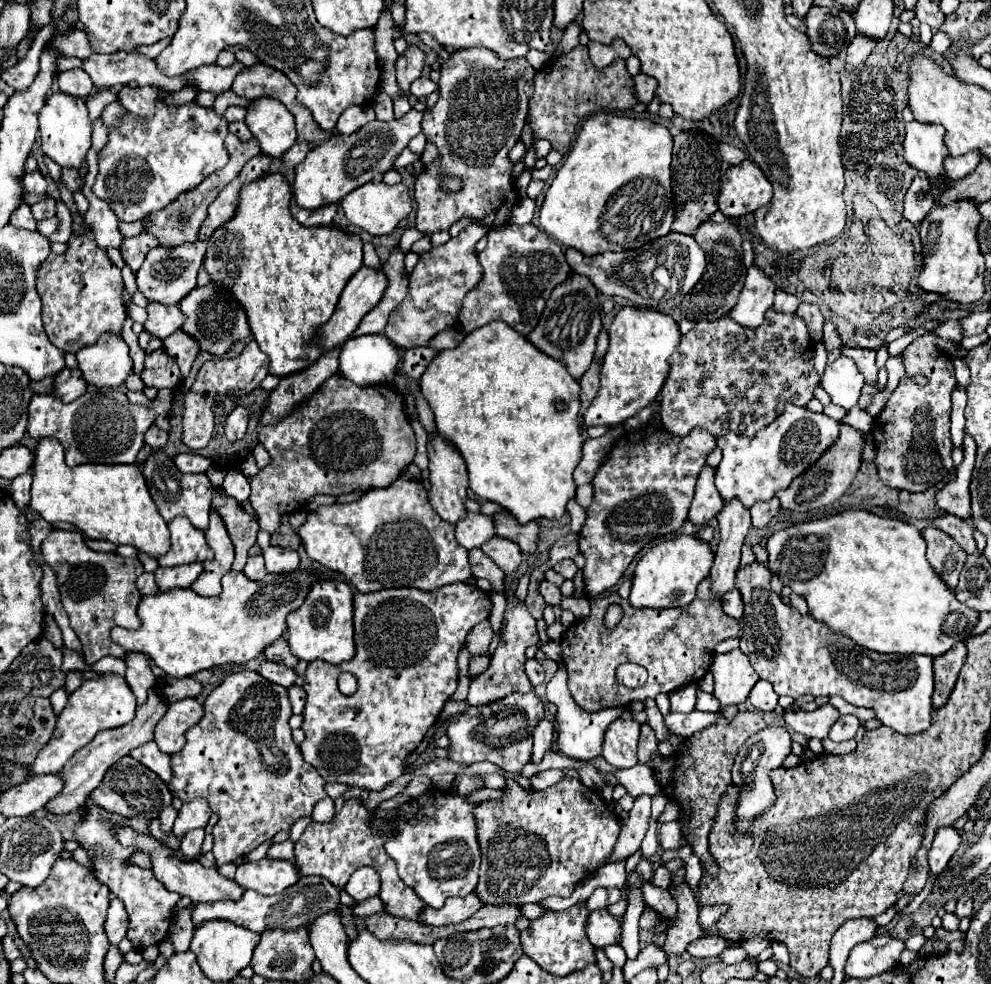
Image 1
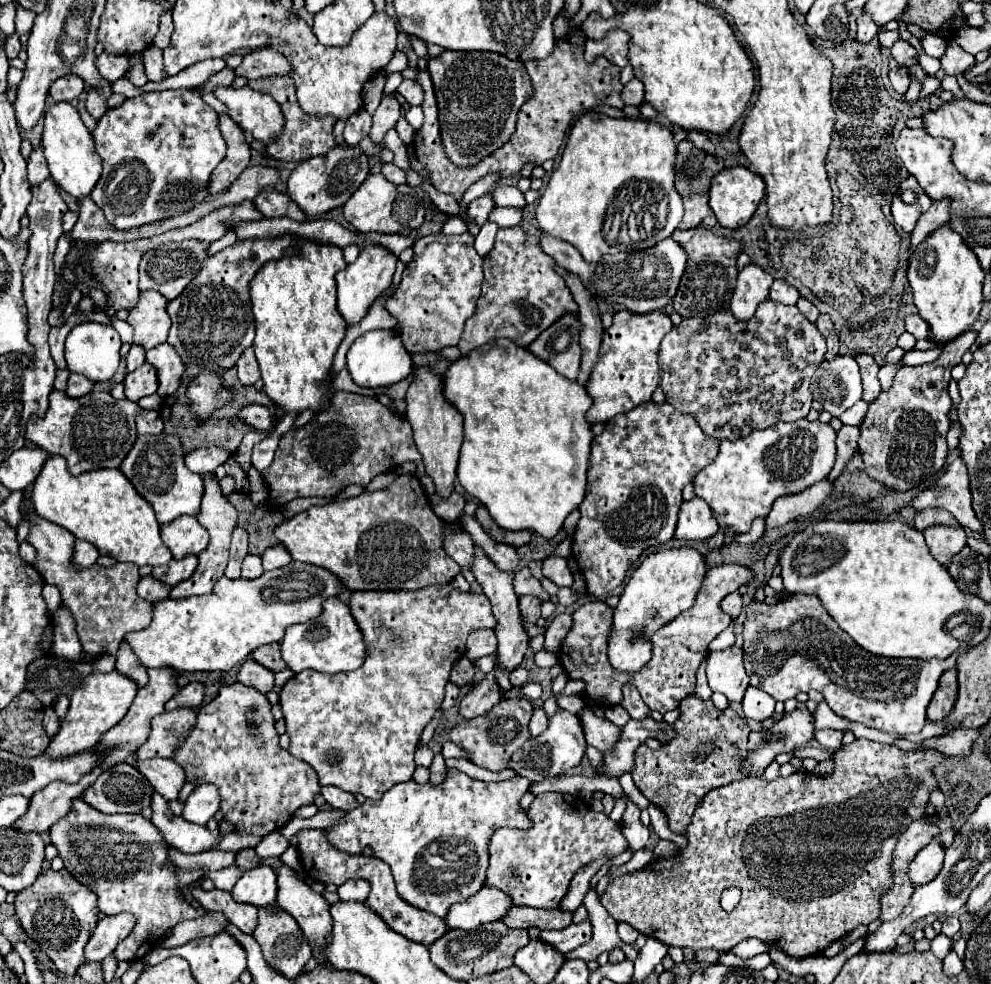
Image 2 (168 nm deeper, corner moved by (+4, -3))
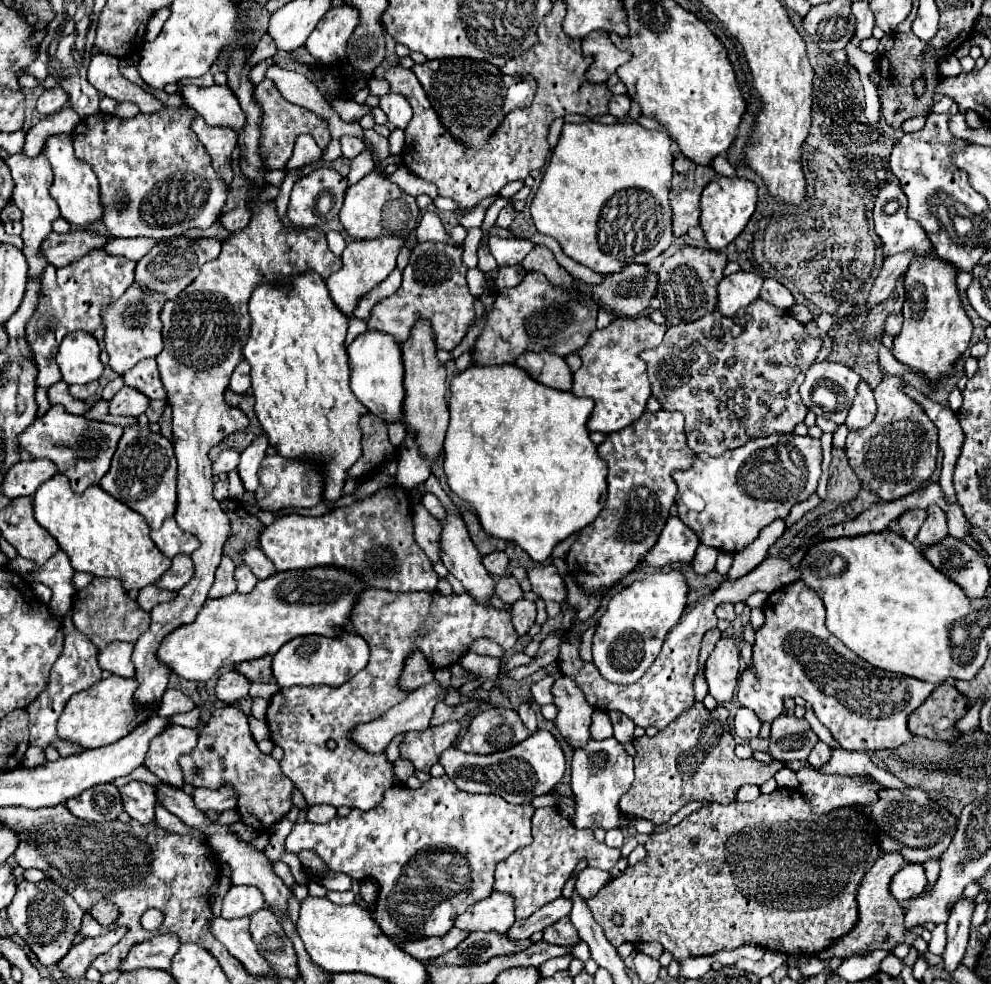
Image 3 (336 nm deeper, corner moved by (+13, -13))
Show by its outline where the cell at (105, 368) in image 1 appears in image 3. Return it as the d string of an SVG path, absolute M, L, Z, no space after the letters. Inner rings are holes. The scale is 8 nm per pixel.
M71 332L63 338L57 364L67 384L89 384L99 380L103 364L99 362L99 344L89 332Z

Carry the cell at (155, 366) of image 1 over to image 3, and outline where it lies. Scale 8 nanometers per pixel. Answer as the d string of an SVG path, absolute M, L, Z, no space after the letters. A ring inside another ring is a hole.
M125 386L109 402L109 414L113 414L113 416L135 416L137 418L139 414L143 414L147 410L147 406L149 406L147 396L143 396L135 388Z

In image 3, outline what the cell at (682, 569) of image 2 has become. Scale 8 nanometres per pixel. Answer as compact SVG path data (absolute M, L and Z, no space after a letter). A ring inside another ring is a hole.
M679 570L653 572L621 592L617 592L599 618L593 636L593 664L601 676L615 684L637 682L661 652L667 632L679 622L687 602L685 576ZM639 638L643 640L643 658L639 658Z

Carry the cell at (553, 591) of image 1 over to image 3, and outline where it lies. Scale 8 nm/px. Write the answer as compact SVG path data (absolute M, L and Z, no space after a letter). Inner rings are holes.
M501 576L495 584L495 594L505 602L505 604L513 604L519 598L523 598L523 592L519 588L519 582L513 576Z

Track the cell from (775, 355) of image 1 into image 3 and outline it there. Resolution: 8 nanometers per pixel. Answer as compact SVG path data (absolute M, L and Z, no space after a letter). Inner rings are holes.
M757 298L747 310L739 310L735 318L723 318L723 314L715 310L695 322L671 326L661 346L643 350L639 358L647 364L653 396L661 402L661 408L669 412L677 410L685 416L689 448L695 454L705 452L719 456L753 438L793 432L793 428L805 420L807 406L801 400L799 386L819 350L821 340L809 336L805 326L787 310L779 310Z

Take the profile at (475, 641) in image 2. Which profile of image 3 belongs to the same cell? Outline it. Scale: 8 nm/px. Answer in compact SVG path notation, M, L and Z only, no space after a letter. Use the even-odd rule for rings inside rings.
M479 638L477 642L473 642L471 650L481 656L495 656L495 658L503 658L503 654L505 654L505 650L497 642L487 640L487 638Z

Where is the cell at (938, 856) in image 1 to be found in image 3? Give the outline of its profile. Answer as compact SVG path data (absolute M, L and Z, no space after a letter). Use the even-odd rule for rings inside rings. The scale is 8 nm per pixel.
M905 864L893 878L889 884L889 892L893 894L893 898L897 902L905 902L911 898L917 898L927 886L927 878L925 878L925 870L923 866L917 864Z

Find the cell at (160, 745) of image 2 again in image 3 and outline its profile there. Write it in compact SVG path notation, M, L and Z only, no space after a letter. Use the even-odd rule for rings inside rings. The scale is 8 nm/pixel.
M169 725L159 736L151 740L145 766L163 782L181 788L181 768L179 758L189 754L197 745L198 731L180 725Z

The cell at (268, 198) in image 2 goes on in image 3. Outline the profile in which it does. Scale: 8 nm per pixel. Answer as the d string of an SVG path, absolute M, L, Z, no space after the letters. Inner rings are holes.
M247 206L237 207L219 217L221 225L231 233L243 230L249 224L249 220L251 220L251 212Z

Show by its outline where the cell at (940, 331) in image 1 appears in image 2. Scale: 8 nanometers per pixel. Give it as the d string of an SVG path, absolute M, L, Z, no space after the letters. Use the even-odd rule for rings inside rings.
M918 314L906 318L906 330L910 334L914 334L916 340L928 340L928 324Z

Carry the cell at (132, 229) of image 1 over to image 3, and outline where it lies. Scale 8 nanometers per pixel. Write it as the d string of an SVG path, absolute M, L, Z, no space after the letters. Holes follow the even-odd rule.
M75 230L67 234L51 232L47 242L43 242L43 256L47 258L49 264L61 268L61 266L67 266L69 262L75 262L89 250L101 248L105 242L107 238L101 238L85 230Z

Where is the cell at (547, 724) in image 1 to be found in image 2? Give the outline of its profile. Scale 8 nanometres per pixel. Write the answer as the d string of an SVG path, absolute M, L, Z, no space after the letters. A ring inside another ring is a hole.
M536 708L534 710L534 716L530 720L530 736L540 736L544 730L548 728L548 716L544 714L542 708Z

